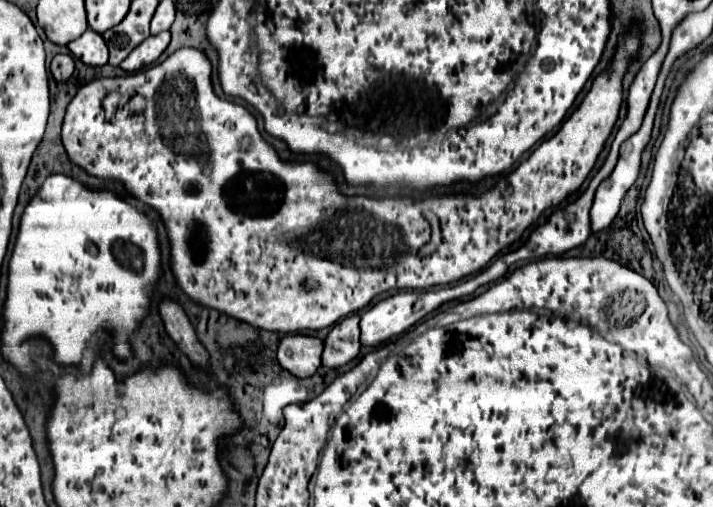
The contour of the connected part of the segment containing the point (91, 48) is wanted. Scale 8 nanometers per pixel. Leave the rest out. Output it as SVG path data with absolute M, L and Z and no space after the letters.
M86 29L82 37L74 39L72 43L68 43L68 49L84 63L84 65L92 65L92 67L100 67L108 63L108 47L102 39L100 33Z

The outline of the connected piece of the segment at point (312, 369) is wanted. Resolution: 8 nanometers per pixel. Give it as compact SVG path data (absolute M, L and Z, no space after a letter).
M286 335L278 345L278 361L294 377L306 379L316 373L322 357L322 341L310 335Z

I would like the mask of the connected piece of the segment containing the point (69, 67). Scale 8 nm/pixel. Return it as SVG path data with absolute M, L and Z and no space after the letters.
M56 55L50 63L50 73L56 81L66 81L74 73L74 59L70 55Z

